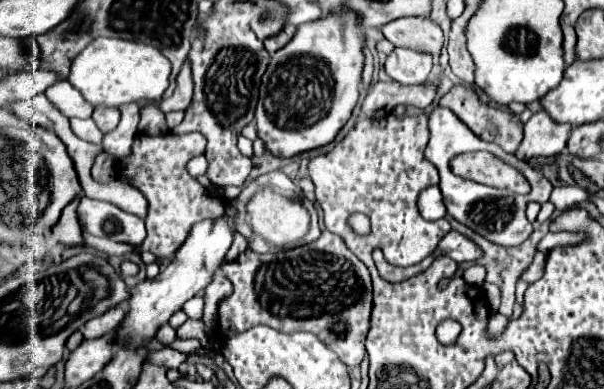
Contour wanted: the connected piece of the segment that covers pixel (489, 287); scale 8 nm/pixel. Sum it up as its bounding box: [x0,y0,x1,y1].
[482,282,501,313]

